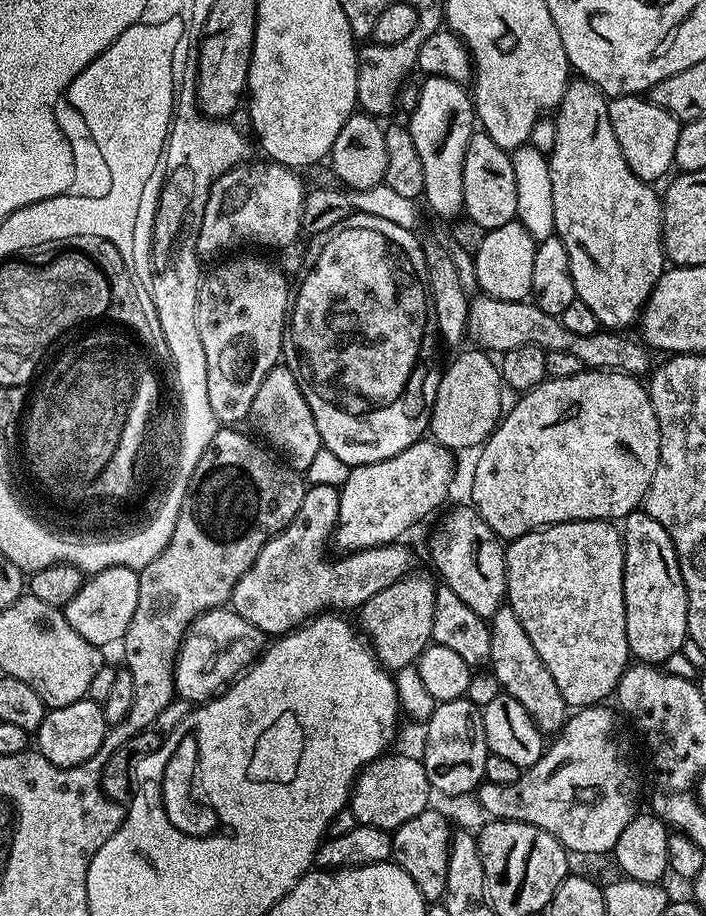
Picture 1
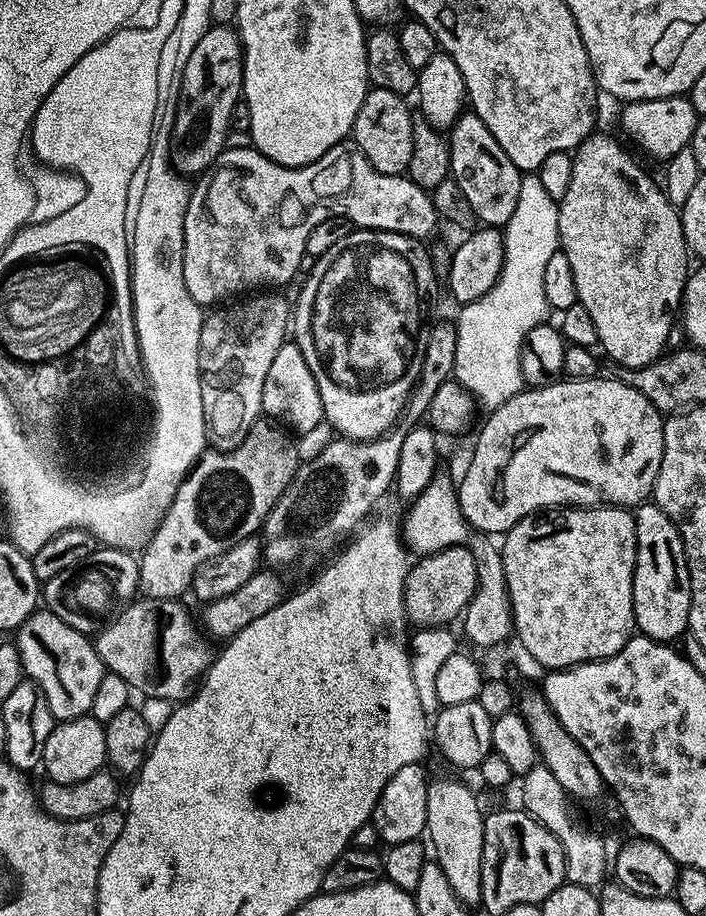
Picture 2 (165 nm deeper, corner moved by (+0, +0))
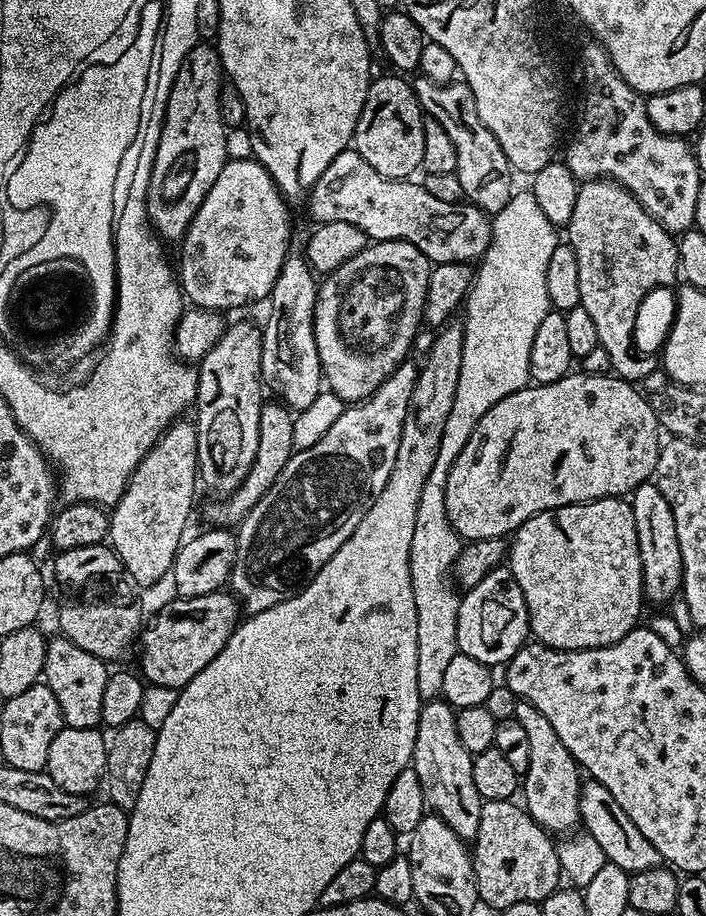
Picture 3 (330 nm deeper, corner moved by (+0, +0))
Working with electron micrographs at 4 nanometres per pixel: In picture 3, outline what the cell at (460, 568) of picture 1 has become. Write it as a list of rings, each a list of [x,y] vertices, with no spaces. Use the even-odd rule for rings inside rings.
[[[497,568],[486,574],[478,586],[461,595],[456,639],[459,655],[478,658],[478,662],[489,666],[504,666],[514,658],[517,650],[524,647],[529,636],[526,598],[522,598],[522,586],[518,586],[511,569]]]

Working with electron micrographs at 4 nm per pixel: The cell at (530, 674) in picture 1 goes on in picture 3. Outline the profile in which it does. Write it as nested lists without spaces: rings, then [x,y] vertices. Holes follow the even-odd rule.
[[[591,778],[585,779],[580,786],[580,824],[583,831],[602,846],[607,863],[621,867],[629,874],[661,867],[662,861],[658,850],[650,846],[646,834],[642,834],[642,830],[638,830],[638,826],[630,822],[626,810],[618,806],[614,794],[610,794],[606,786]]]

